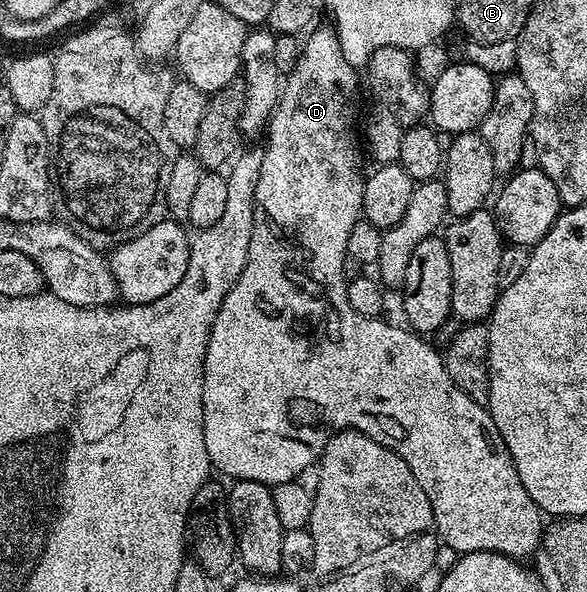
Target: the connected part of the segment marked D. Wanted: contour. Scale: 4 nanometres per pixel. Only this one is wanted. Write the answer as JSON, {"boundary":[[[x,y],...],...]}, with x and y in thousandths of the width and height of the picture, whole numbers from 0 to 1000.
{"boundary":[[[537,42],[520,59],[511,101],[504,101],[504,115],[497,115],[497,122],[486,127],[480,157],[474,162],[474,179],[460,194],[457,218],[450,226],[453,247],[450,245],[446,253],[446,275],[433,319],[433,377],[429,378],[429,405],[422,412],[422,439],[409,466],[395,480],[388,500],[382,500],[354,574],[348,608],[344,694],[348,696],[348,757],[358,772],[358,785],[370,799],[373,794],[375,799],[387,801],[392,811],[407,807],[436,811],[465,824],[480,814],[513,809],[516,806],[513,801],[528,785],[530,792],[547,775],[549,758],[555,755],[555,745],[560,743],[566,730],[601,723],[612,726],[620,736],[654,750],[668,764],[675,764],[681,777],[688,777],[688,784],[702,791],[702,804],[709,804],[716,824],[722,824],[722,838],[729,838],[736,851],[739,890],[746,895],[746,907],[758,921],[761,916],[775,929],[775,938],[836,929],[867,943],[896,946],[901,936],[910,936],[915,929],[918,934],[920,917],[927,909],[927,870],[906,845],[906,838],[893,831],[893,818],[886,818],[886,804],[879,797],[876,780],[869,775],[865,757],[838,709],[833,691],[823,681],[804,676],[796,666],[784,662],[777,649],[770,649],[770,635],[763,635],[760,627],[758,603],[738,576],[727,574],[721,566],[690,549],[670,551],[664,544],[651,544],[649,535],[613,534],[613,527],[606,527],[606,520],[593,514],[589,421],[593,399],[600,392],[600,378],[606,378],[618,367],[617,333],[624,316],[620,294],[610,289],[617,280],[620,253],[613,245],[612,215],[610,220],[603,215],[603,198],[610,193],[612,120],[600,108],[593,108],[586,95],[586,81],[579,81],[579,68],[567,42],[540,44]]]}

